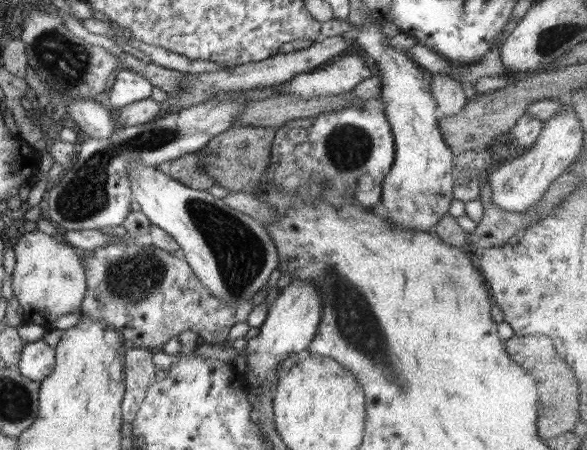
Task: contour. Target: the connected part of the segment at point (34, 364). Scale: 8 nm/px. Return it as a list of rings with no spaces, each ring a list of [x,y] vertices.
[[[29,342],[22,348],[17,370],[35,382],[41,382],[56,365],[55,349],[48,342]]]

